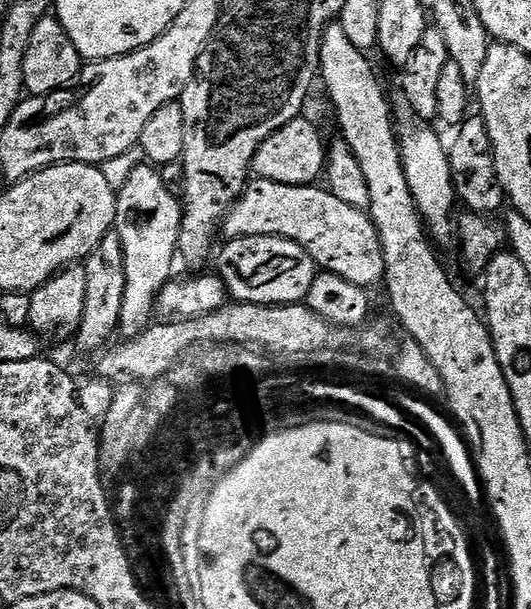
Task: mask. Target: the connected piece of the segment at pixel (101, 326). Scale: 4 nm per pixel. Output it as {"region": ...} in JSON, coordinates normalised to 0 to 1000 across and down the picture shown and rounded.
{"region":[[[207,381],[158,425],[162,447],[162,496],[154,506],[154,525],[143,540],[139,563],[158,581],[179,583],[198,573],[203,553],[220,547],[230,509],[230,486],[237,476],[237,447],[230,427],[230,404],[217,381]]]}

